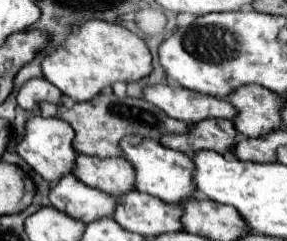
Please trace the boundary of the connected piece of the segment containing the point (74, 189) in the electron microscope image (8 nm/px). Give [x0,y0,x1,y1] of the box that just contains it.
[49,173,115,223]

